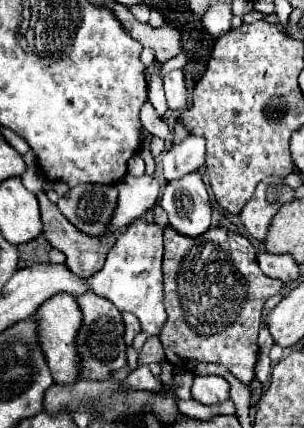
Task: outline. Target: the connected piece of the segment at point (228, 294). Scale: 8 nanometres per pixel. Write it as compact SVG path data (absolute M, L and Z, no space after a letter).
M170 226L164 228L164 306L168 320L162 326L162 346L168 362L178 370L194 370L200 362L214 362L226 366L242 384L254 380L254 364L258 358L258 330L264 302L282 292L286 286L280 280L268 278L256 260L254 244L232 234L226 228L210 228L202 236L178 236Z

